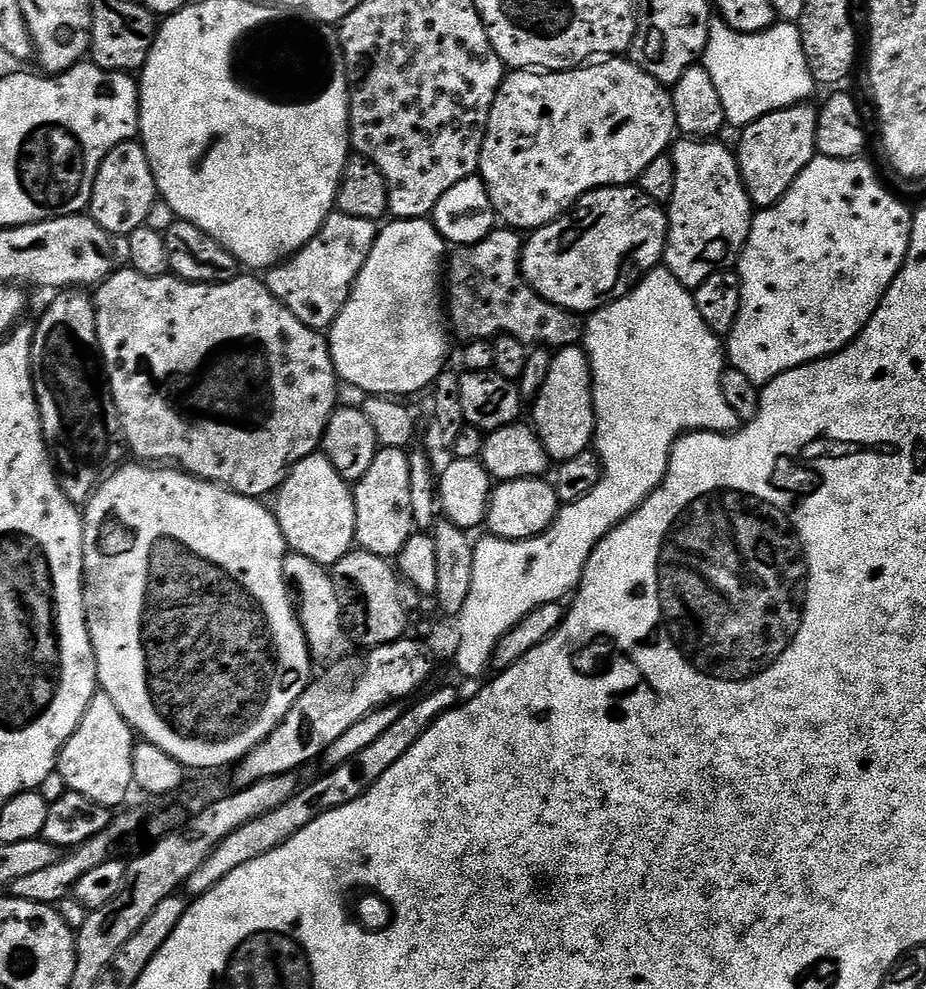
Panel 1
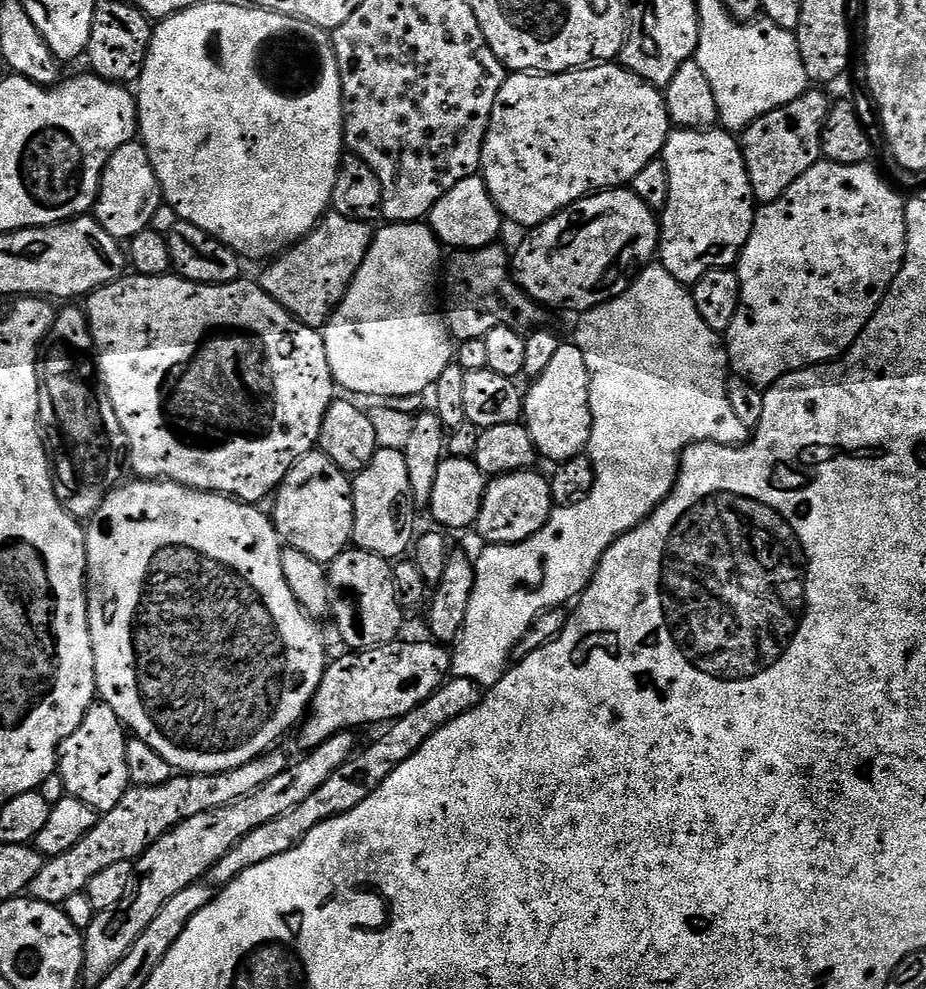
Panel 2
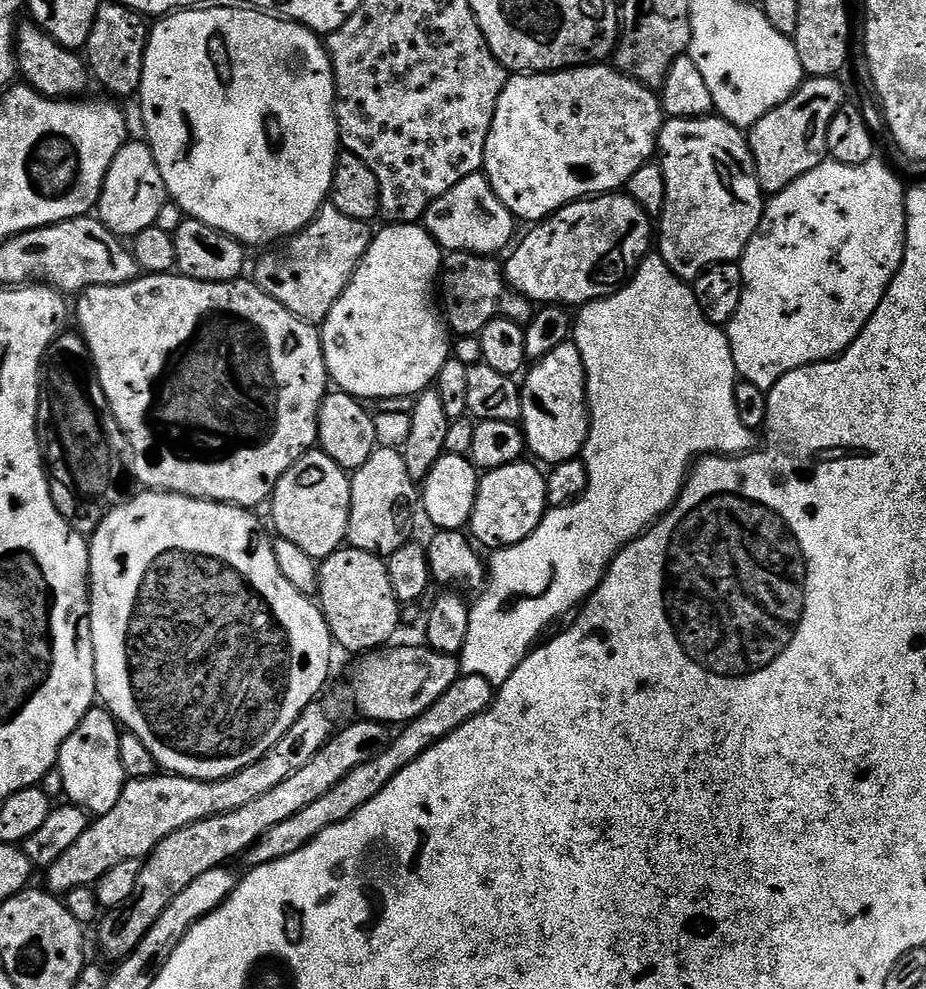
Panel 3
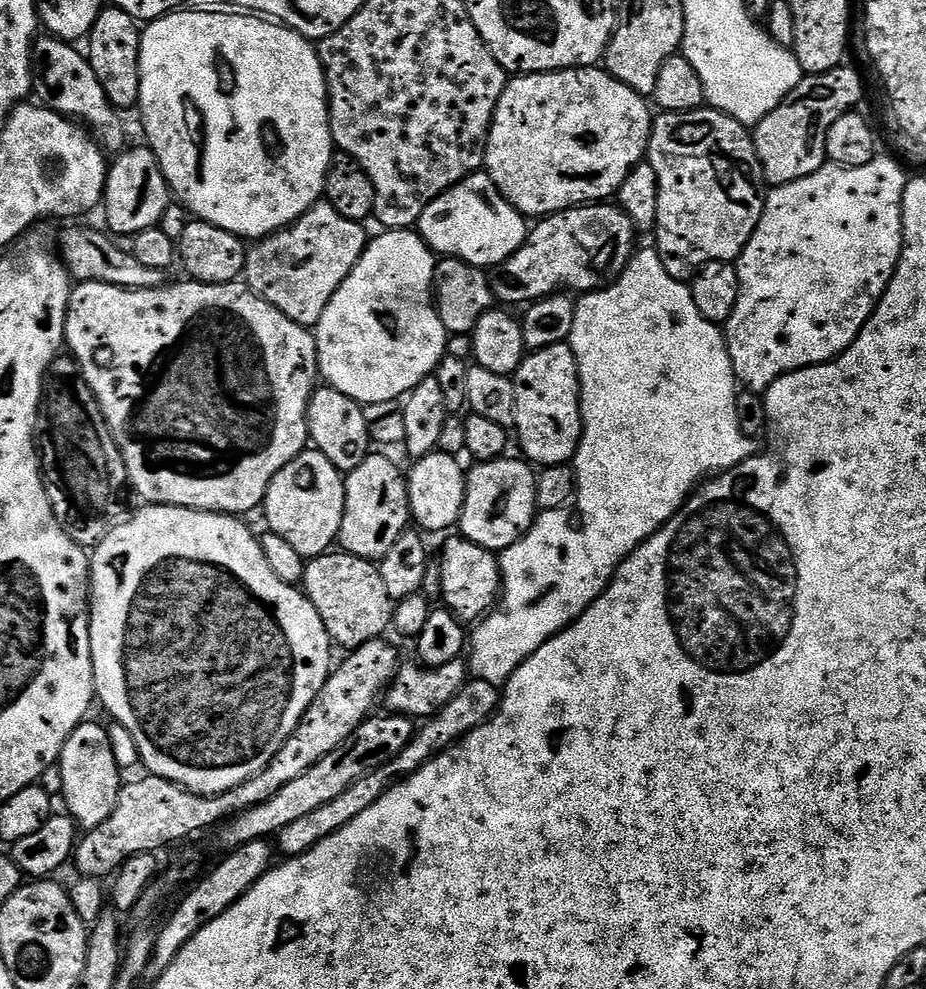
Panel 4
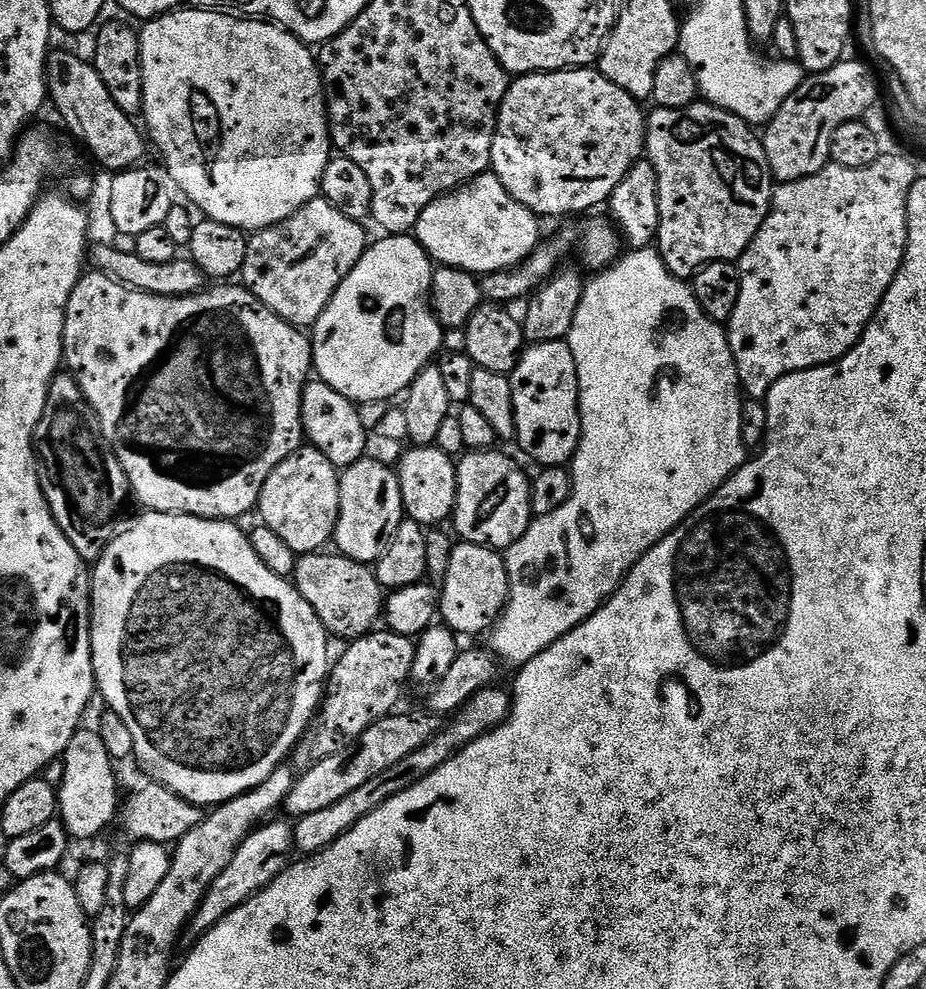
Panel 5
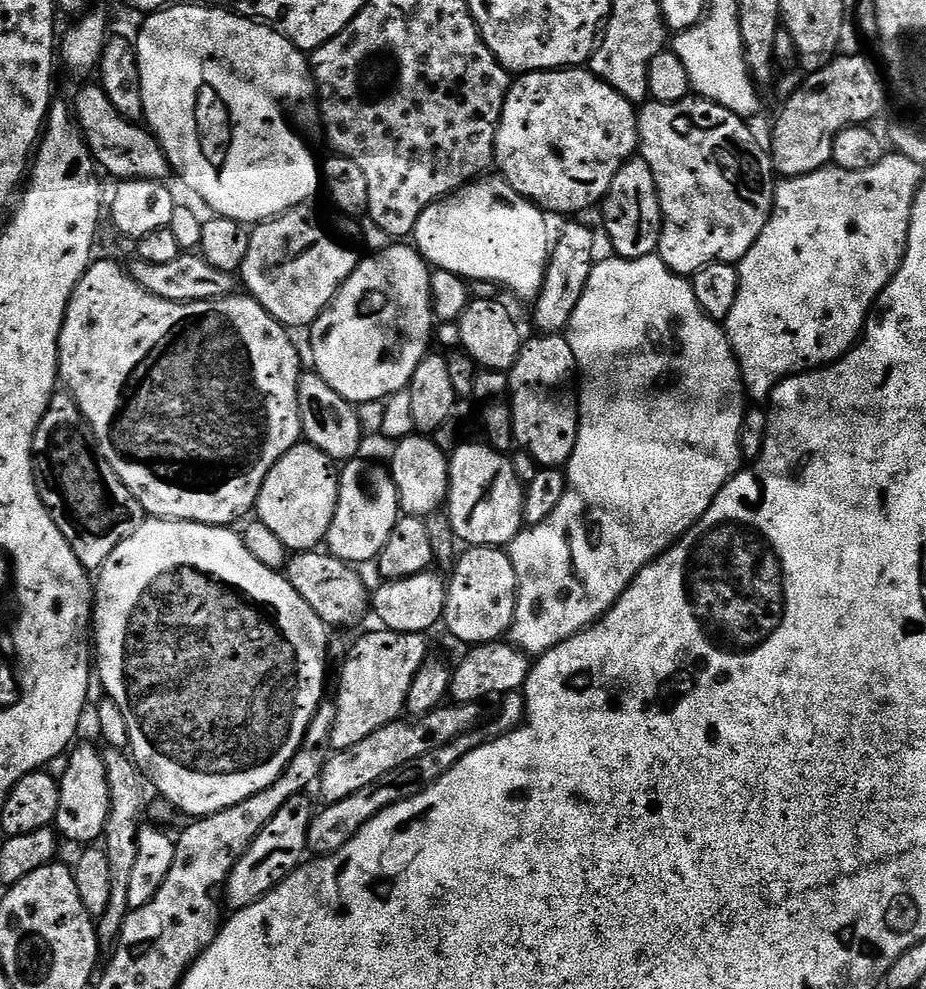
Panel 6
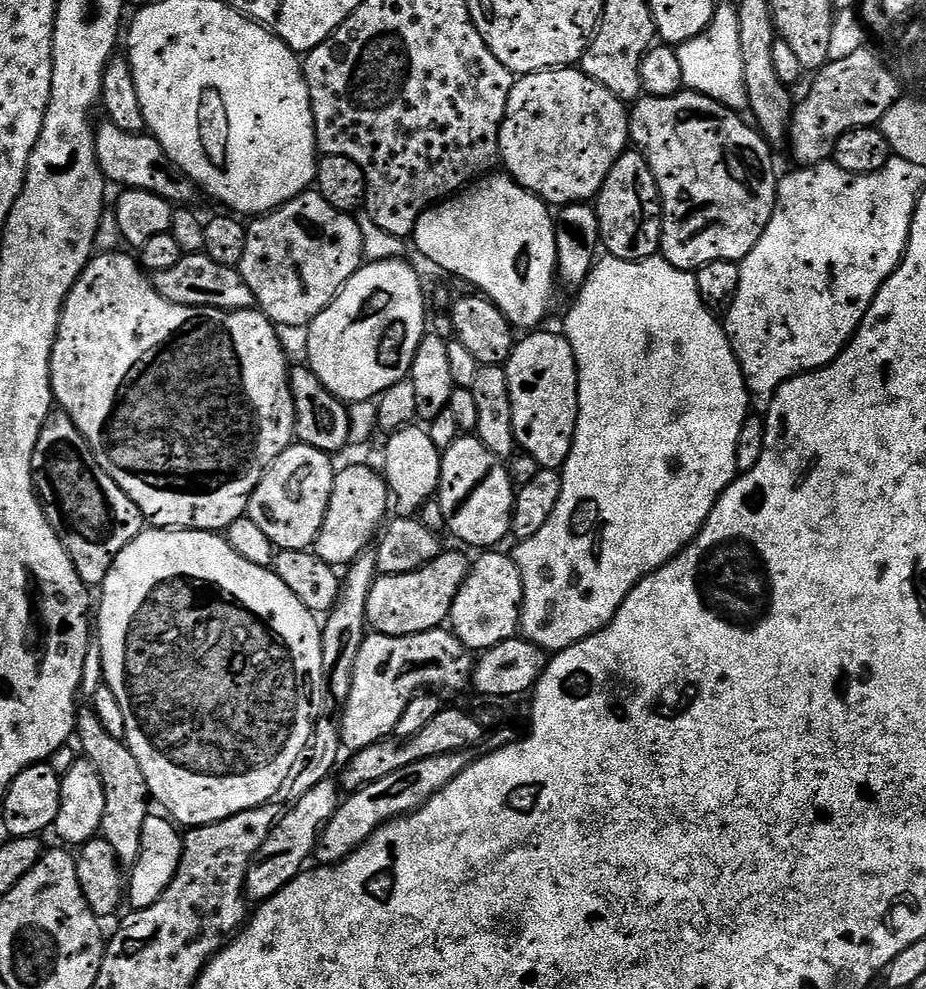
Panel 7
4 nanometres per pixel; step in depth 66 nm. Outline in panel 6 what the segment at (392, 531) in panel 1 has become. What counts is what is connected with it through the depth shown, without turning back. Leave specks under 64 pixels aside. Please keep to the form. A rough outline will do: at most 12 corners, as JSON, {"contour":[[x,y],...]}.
{"contour":[[387,467],[339,469],[327,551],[353,566],[379,557],[402,509]]}

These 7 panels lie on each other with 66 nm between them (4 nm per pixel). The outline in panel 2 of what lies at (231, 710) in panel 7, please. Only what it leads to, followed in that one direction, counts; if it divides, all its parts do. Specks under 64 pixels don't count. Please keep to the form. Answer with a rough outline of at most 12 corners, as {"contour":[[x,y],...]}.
{"contour":[[267,511],[86,524],[99,699],[173,770],[263,756],[324,640]]}

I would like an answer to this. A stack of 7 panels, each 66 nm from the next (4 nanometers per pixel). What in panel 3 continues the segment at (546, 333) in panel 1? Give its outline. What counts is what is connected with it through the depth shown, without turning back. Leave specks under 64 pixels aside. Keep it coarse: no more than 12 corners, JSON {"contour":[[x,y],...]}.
{"contour":[[443,257],[442,316],[457,337],[498,318],[526,326],[533,301],[499,259]]}

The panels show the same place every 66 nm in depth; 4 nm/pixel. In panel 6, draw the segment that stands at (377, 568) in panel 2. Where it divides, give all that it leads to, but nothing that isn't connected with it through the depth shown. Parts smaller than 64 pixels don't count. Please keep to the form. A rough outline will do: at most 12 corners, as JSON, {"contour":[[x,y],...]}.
{"contour":[[327,550],[297,552],[286,575],[332,630],[370,612],[357,569]]}

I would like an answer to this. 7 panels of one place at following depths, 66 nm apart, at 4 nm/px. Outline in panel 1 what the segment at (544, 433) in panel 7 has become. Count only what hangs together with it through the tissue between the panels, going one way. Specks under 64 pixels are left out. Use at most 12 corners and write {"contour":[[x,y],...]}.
{"contour":[[553,355],[531,423],[553,461],[593,447],[592,363]]}

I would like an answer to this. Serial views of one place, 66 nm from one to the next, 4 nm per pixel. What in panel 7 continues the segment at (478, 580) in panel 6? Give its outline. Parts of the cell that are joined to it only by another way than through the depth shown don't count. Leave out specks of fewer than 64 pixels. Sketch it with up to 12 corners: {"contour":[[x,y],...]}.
{"contour":[[484,550],[450,630],[473,653],[517,635],[524,587],[511,555]]}

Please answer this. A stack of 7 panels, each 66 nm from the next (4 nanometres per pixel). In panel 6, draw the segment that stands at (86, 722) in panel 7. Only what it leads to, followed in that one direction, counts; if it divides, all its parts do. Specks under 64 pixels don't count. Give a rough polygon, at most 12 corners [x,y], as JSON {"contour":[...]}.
{"contour":[[127,751],[102,755],[110,814],[110,906],[96,937],[108,950],[130,911],[130,878],[146,816],[142,773]]}

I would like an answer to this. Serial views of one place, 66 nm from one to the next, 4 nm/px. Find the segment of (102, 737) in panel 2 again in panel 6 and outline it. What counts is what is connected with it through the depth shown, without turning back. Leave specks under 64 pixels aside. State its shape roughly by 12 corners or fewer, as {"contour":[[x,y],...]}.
{"contour":[[101,749],[67,753],[54,824],[65,841],[103,837],[110,794]]}

